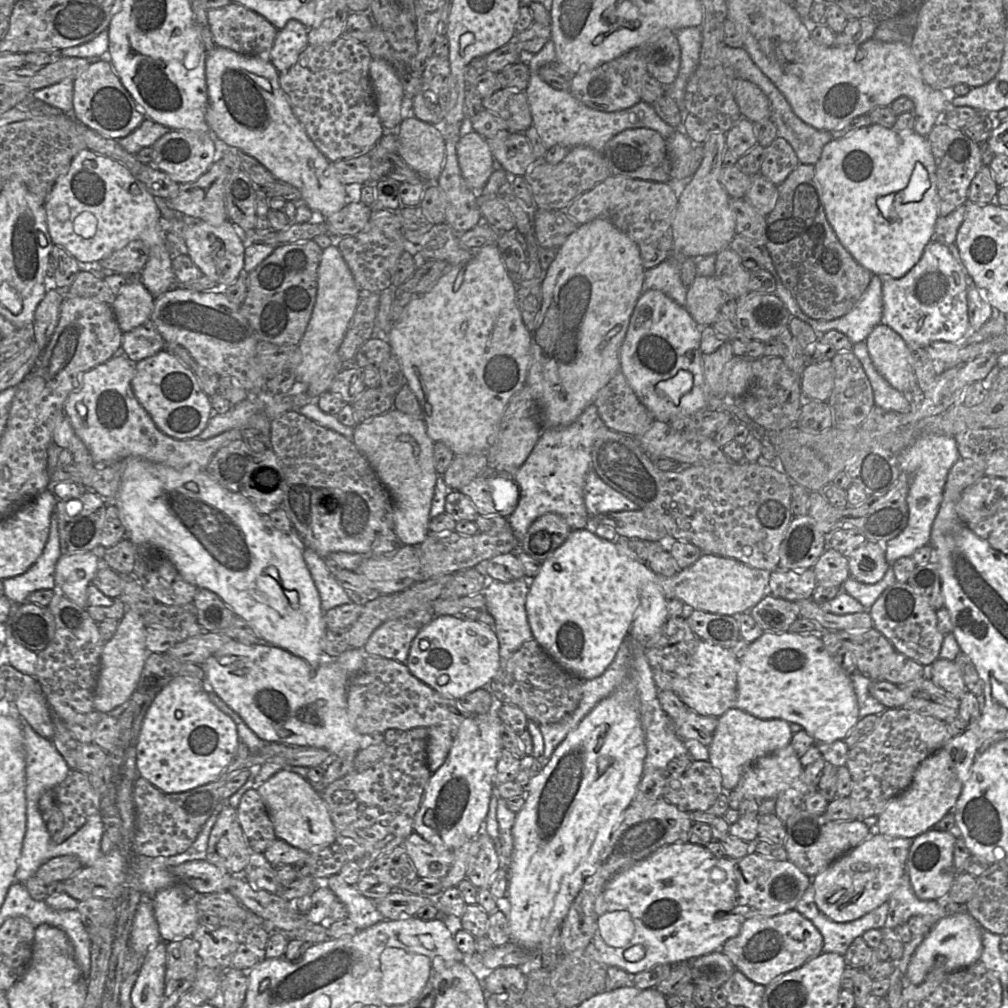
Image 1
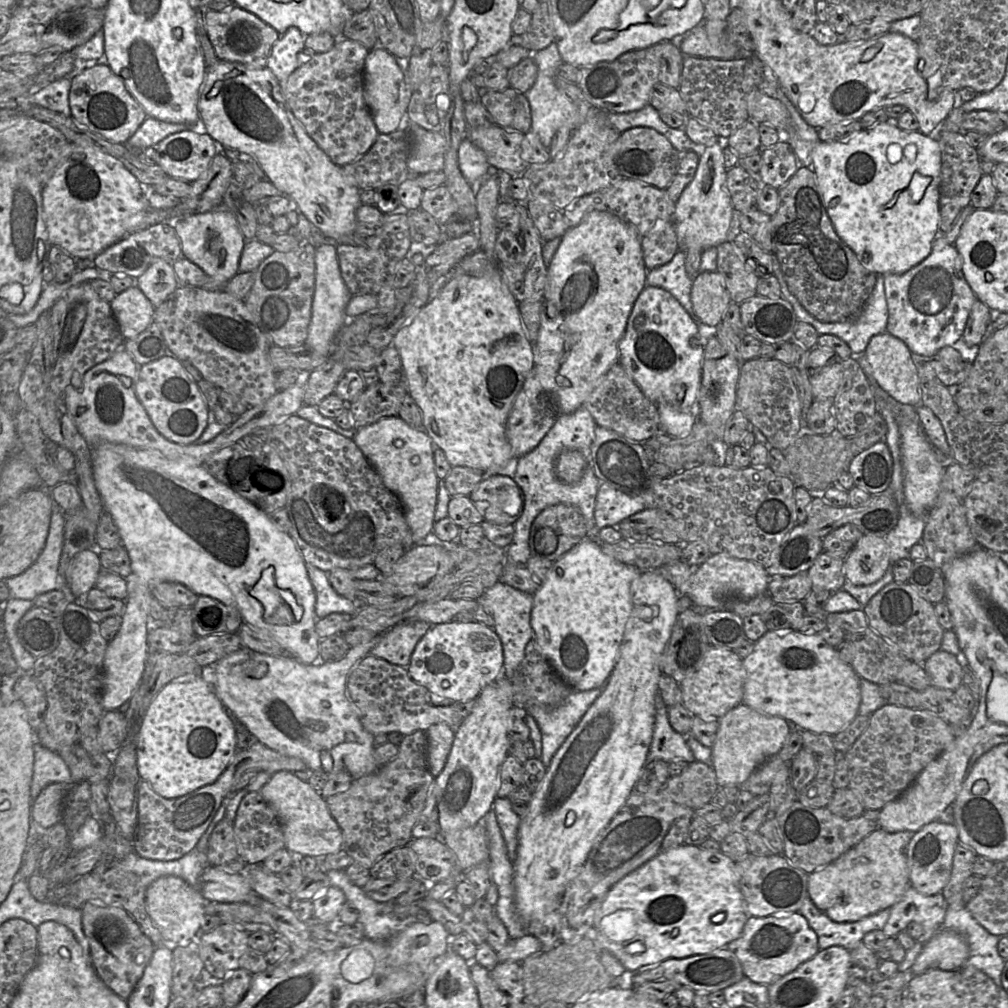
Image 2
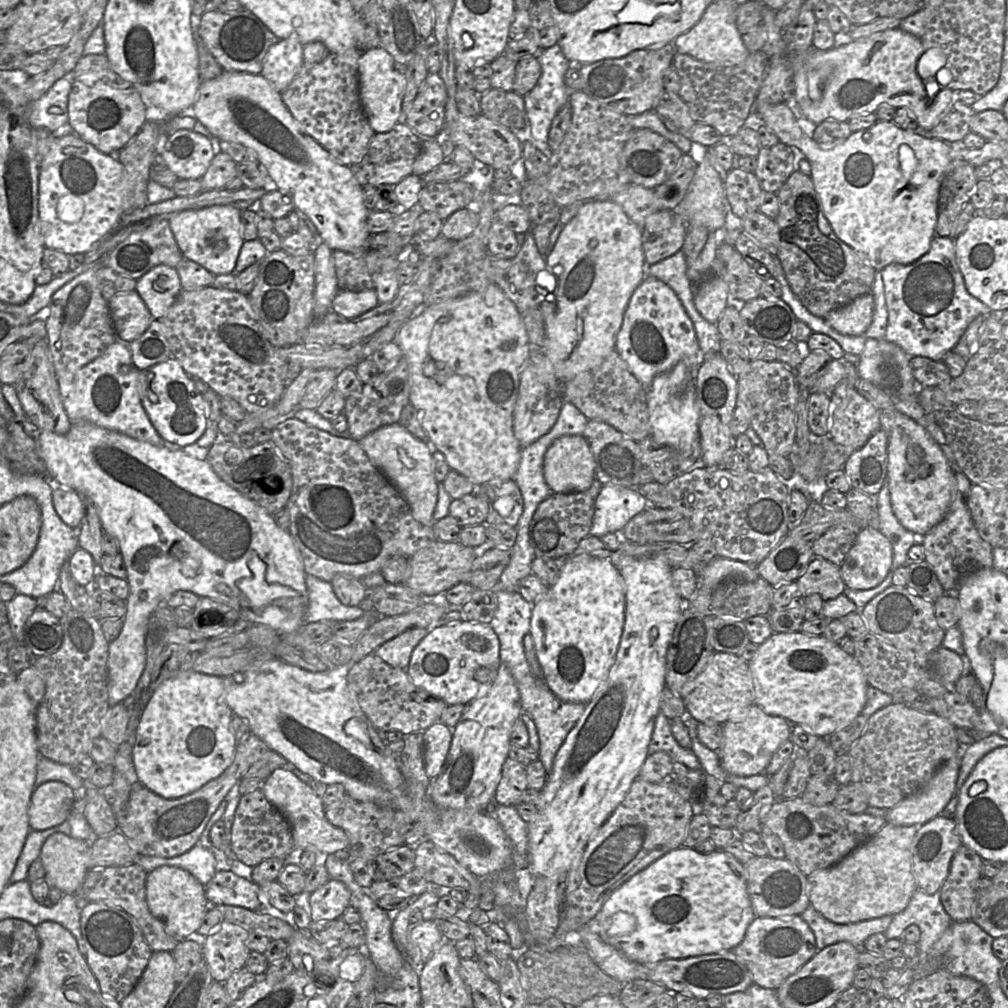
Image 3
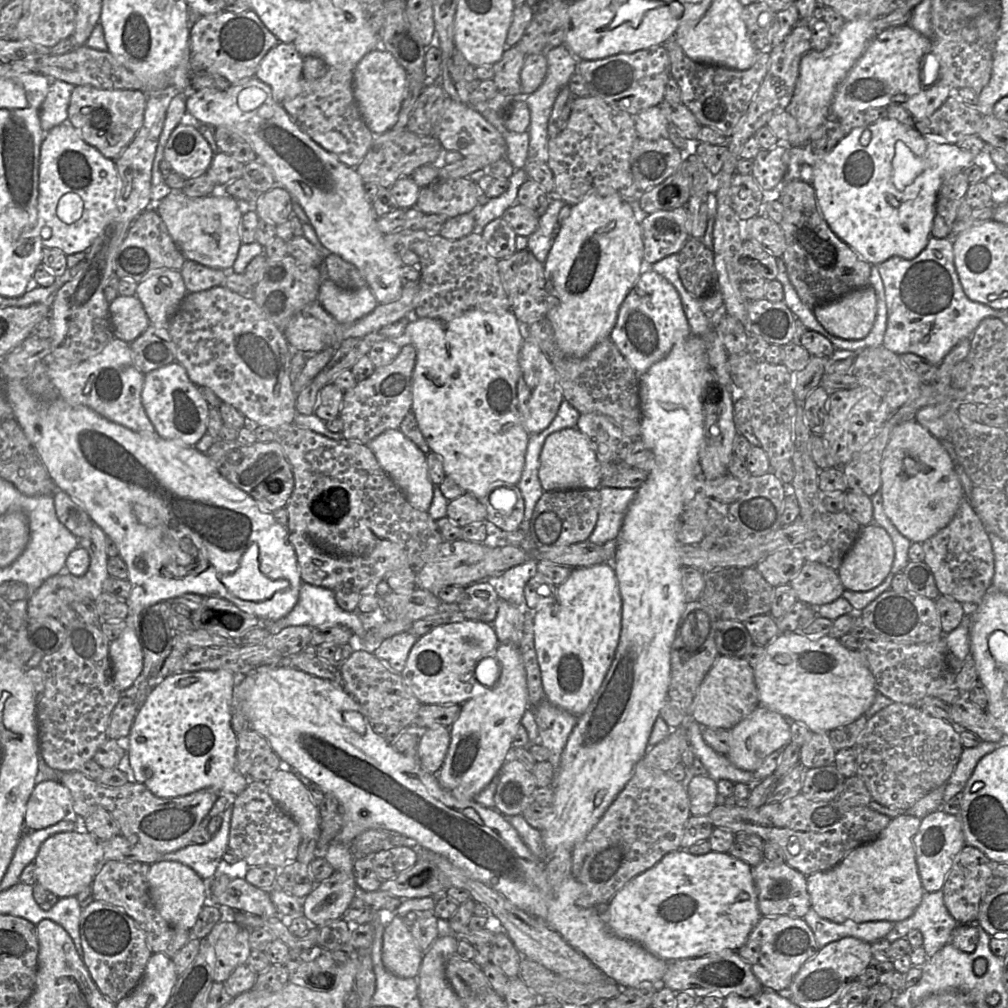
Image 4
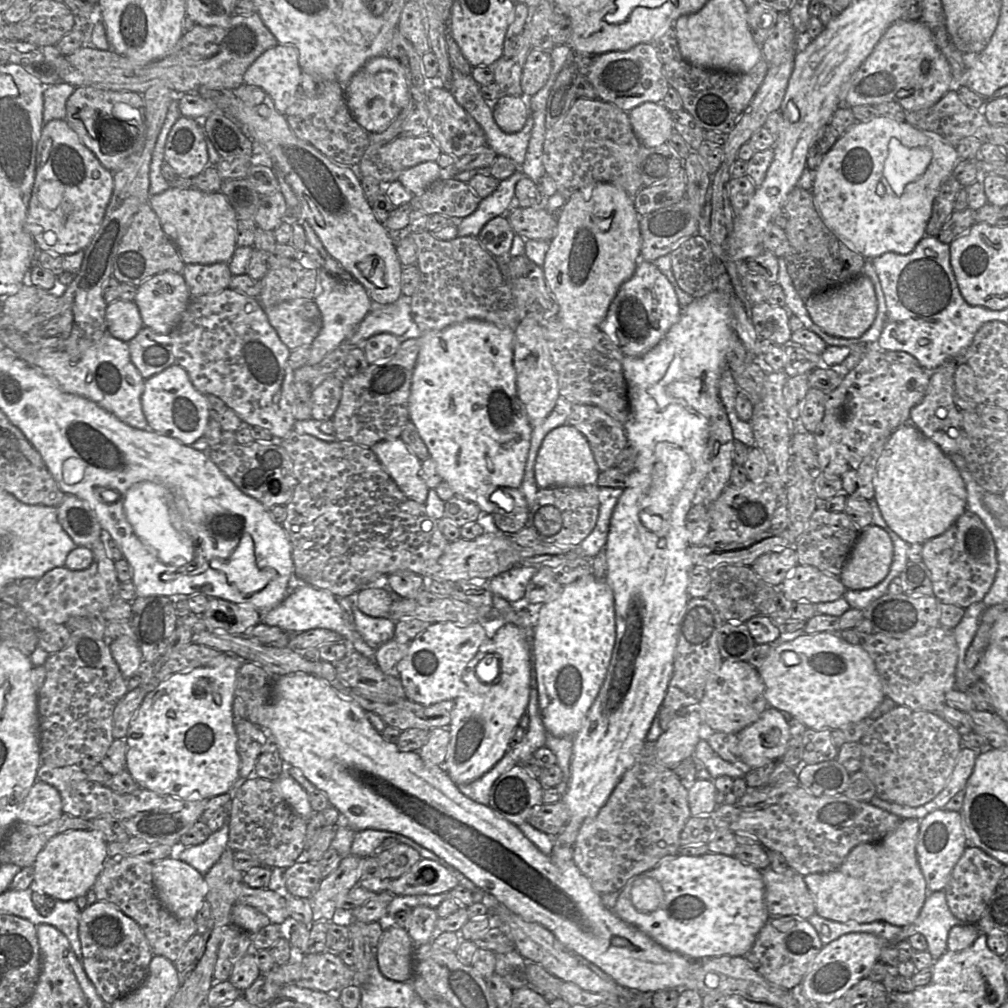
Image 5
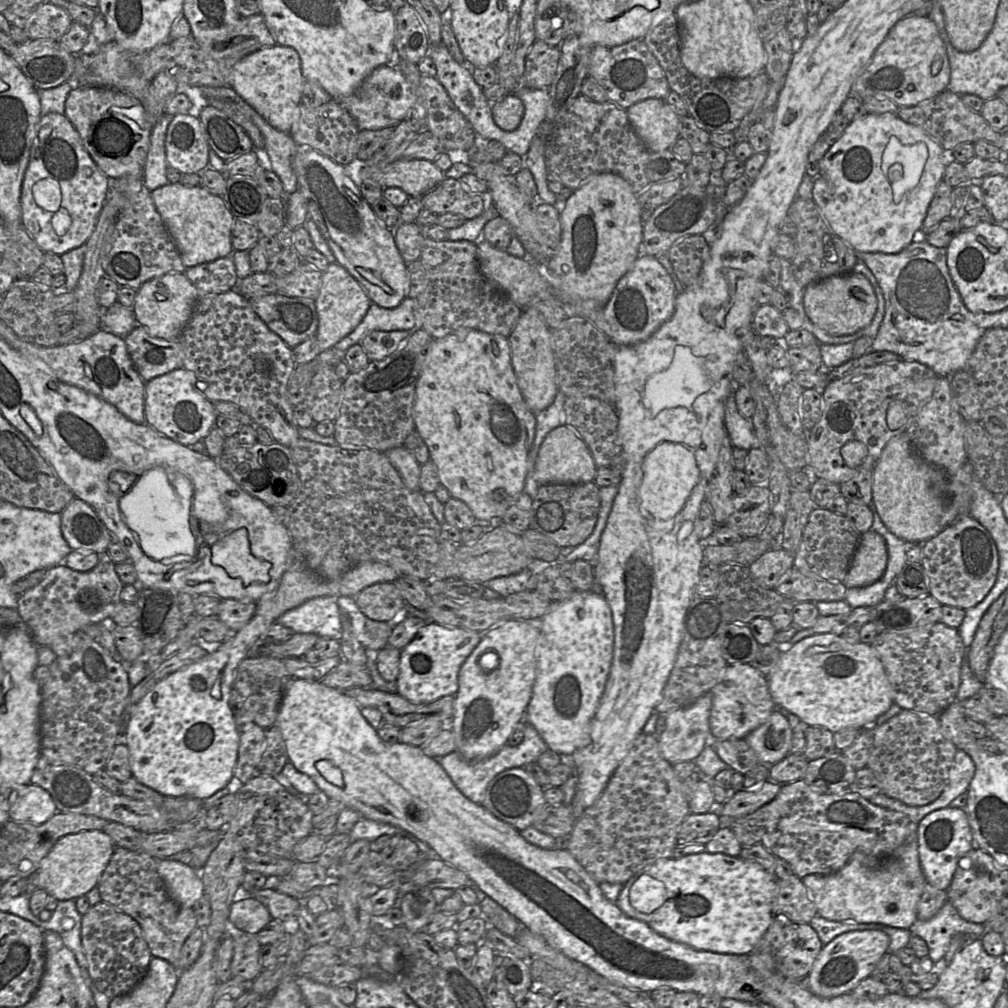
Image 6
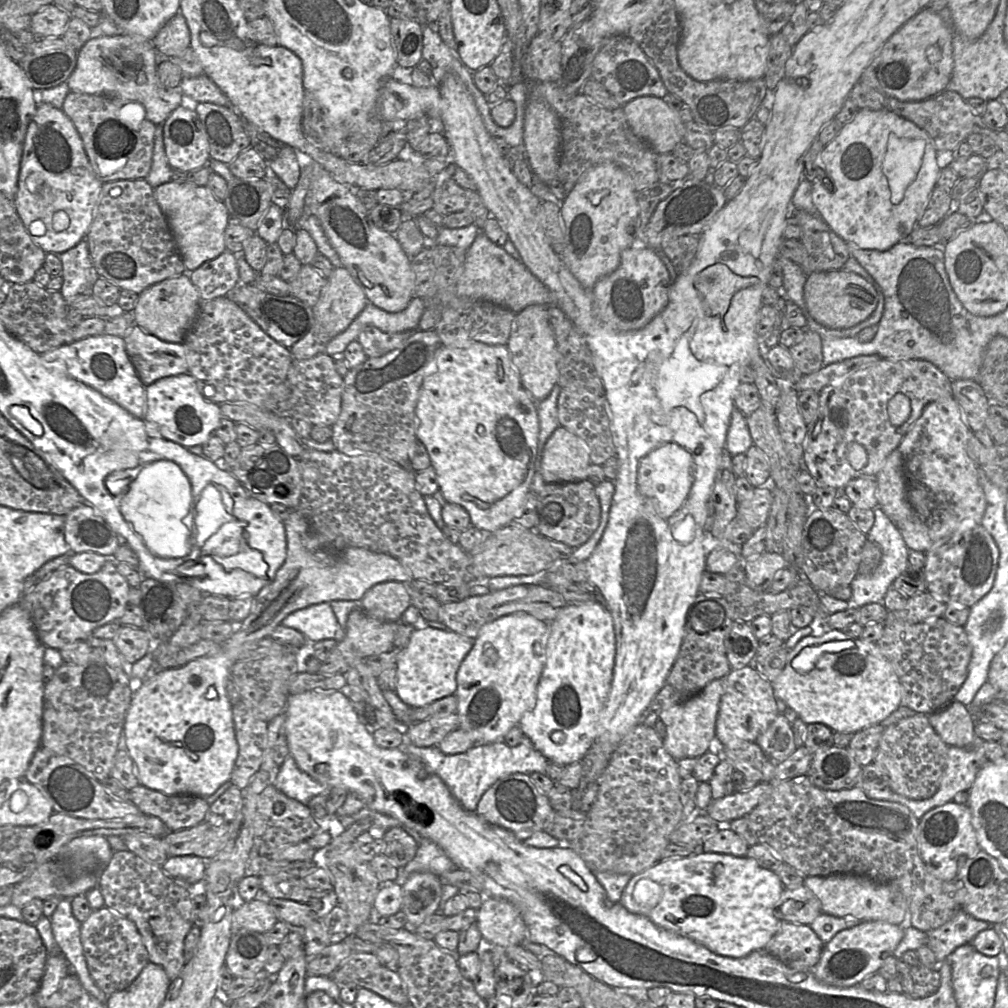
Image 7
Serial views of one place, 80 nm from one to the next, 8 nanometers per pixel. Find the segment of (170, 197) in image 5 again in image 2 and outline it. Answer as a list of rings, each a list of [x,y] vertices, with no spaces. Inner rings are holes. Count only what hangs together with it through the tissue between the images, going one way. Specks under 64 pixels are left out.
[[[226,208],[184,215],[173,225],[185,258],[199,266],[209,277],[230,280],[239,273],[239,261],[246,239],[235,215]]]

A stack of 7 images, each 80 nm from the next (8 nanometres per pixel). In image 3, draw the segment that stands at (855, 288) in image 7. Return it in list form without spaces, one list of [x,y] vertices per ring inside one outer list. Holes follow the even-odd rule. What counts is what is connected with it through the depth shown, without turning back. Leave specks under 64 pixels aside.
[[[870,292],[829,312],[824,320],[840,334],[858,336],[867,331],[872,323],[873,314],[874,297]]]

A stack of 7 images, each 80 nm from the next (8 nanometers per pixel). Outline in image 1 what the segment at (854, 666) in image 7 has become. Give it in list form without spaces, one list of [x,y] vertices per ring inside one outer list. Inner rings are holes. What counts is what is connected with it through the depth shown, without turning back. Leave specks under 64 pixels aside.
[[[820,631],[804,633],[770,633],[750,644],[746,654],[739,659],[737,699],[735,707],[762,719],[782,719],[803,727],[815,741],[831,743],[843,740],[859,721],[858,700],[851,673],[840,667],[827,652]]]

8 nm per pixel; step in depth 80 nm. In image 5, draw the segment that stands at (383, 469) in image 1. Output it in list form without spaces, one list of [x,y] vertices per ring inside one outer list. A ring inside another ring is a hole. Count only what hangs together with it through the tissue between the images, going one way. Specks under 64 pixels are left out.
[[[401,438],[379,441],[370,449],[400,490],[410,499],[425,504],[429,487],[421,476],[422,461]]]

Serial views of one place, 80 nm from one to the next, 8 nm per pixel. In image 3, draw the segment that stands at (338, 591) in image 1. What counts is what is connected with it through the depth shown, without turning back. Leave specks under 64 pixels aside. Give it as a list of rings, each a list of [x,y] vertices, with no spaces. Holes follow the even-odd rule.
[[[307,574],[306,587],[309,599],[304,616],[304,622],[306,623],[319,622],[322,620],[355,620],[362,617],[365,613],[358,606],[346,606],[342,604],[335,595],[330,582]]]

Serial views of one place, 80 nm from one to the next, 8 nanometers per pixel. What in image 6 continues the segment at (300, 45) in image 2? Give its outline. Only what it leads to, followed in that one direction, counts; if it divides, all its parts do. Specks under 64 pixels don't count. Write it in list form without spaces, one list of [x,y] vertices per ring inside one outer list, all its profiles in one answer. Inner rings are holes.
[[[277,44],[252,52],[237,62],[232,71],[231,88],[273,128],[290,133],[299,117],[304,82],[297,51]]]

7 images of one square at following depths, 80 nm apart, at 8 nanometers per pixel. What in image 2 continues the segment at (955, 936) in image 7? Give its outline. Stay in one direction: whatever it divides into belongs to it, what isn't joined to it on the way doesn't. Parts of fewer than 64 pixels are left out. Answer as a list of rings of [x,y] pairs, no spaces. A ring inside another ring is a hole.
[[[910,885],[900,900],[890,908],[891,914],[883,931],[888,937],[896,937],[900,931],[906,930],[906,927],[910,922],[915,921],[920,923],[923,927],[923,935],[917,941],[925,944],[943,928],[947,908],[948,904],[942,893],[927,896],[921,894]]]

